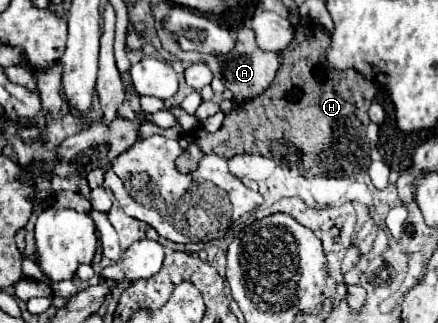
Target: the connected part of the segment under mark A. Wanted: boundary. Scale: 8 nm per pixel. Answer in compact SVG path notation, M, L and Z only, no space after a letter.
M241 28L237 32L237 46L229 54L225 54L225 56L197 54L195 58L205 62L211 68L213 76L219 78L225 84L225 88L229 88L233 92L237 104L243 104L243 102L249 102L251 98L261 96L271 86L271 82L275 80L277 70L279 70L279 56L275 52L261 50L255 42L255 32L251 28Z

